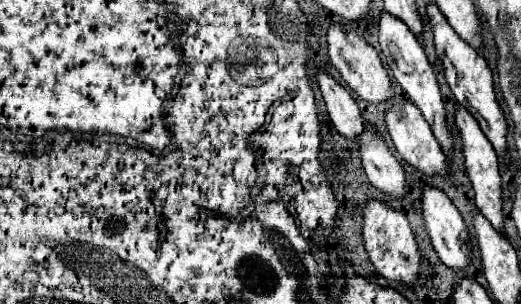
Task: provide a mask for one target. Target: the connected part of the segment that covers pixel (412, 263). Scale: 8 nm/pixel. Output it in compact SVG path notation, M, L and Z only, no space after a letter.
M368 197L364 201L364 213L362 213L362 241L368 251L370 261L374 263L376 271L382 277L396 279L406 285L414 285L414 281L418 277L420 253L418 253L418 245L414 241L414 233L410 229L410 223L402 211L388 207L380 199Z

